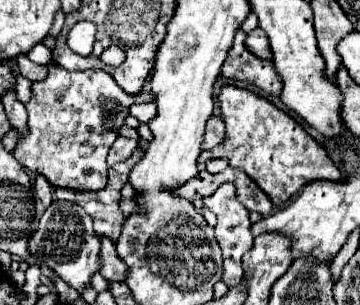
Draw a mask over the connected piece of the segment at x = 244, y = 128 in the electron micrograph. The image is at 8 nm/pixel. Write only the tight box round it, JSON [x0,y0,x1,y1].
[212,86,344,206]

